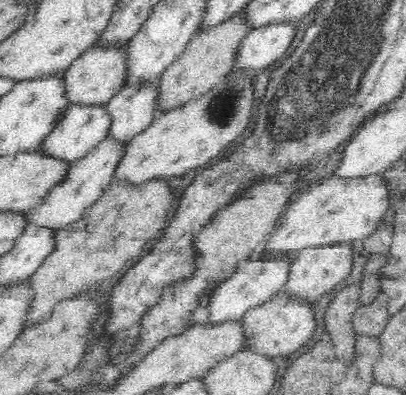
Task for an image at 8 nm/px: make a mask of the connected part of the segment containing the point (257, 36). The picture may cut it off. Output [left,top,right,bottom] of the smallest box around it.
[232,24,297,72]

